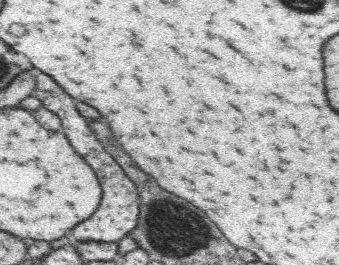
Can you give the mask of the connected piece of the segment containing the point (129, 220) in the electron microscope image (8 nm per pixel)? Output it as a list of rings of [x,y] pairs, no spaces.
[[[32,67],[28,73],[34,79],[34,91],[32,95],[40,100],[44,108],[60,117],[63,132],[68,136],[70,144],[76,148],[76,152],[86,162],[90,162],[90,166],[94,168],[94,172],[96,172],[96,176],[100,180],[102,202],[100,202],[100,206],[98,206],[96,212],[88,220],[80,222],[74,228],[74,232],[72,232],[74,238],[80,242],[119,242],[123,236],[129,234],[130,230],[134,230],[138,220],[141,199],[138,191],[136,191],[134,182],[130,180],[122,167],[114,160],[109,148],[98,140],[98,137],[90,128],[88,120],[77,112],[77,108],[75,107],[76,100],[71,96],[66,96],[64,89],[60,88],[60,85],[52,80],[52,77],[42,73],[42,71]]]

